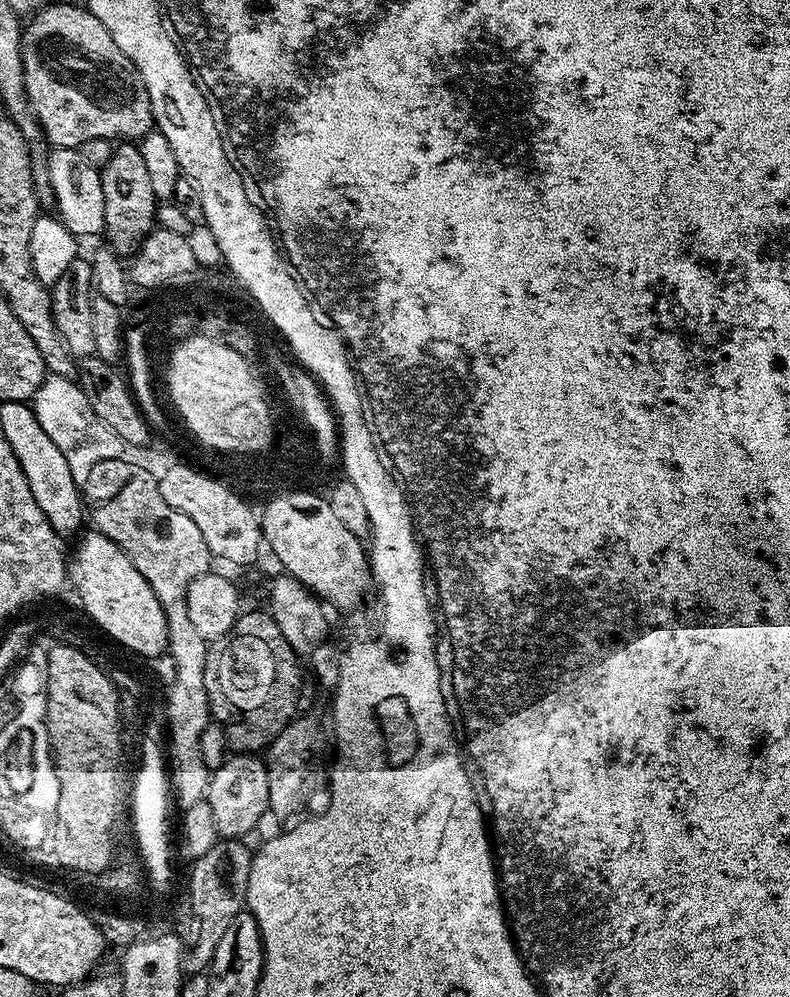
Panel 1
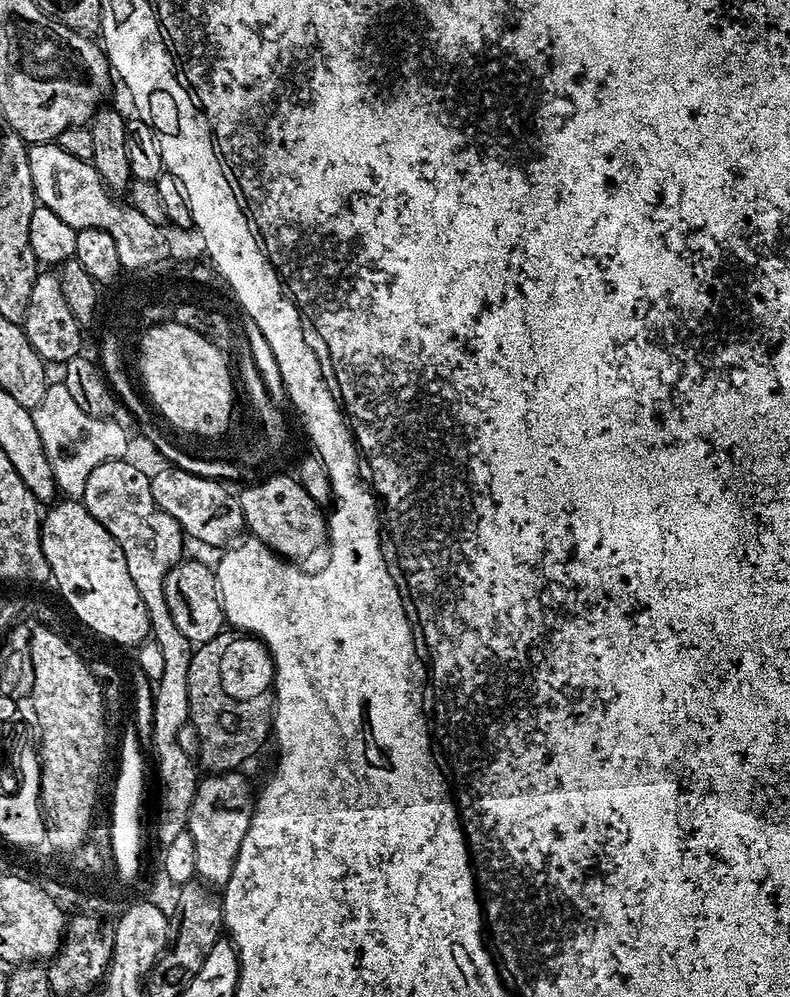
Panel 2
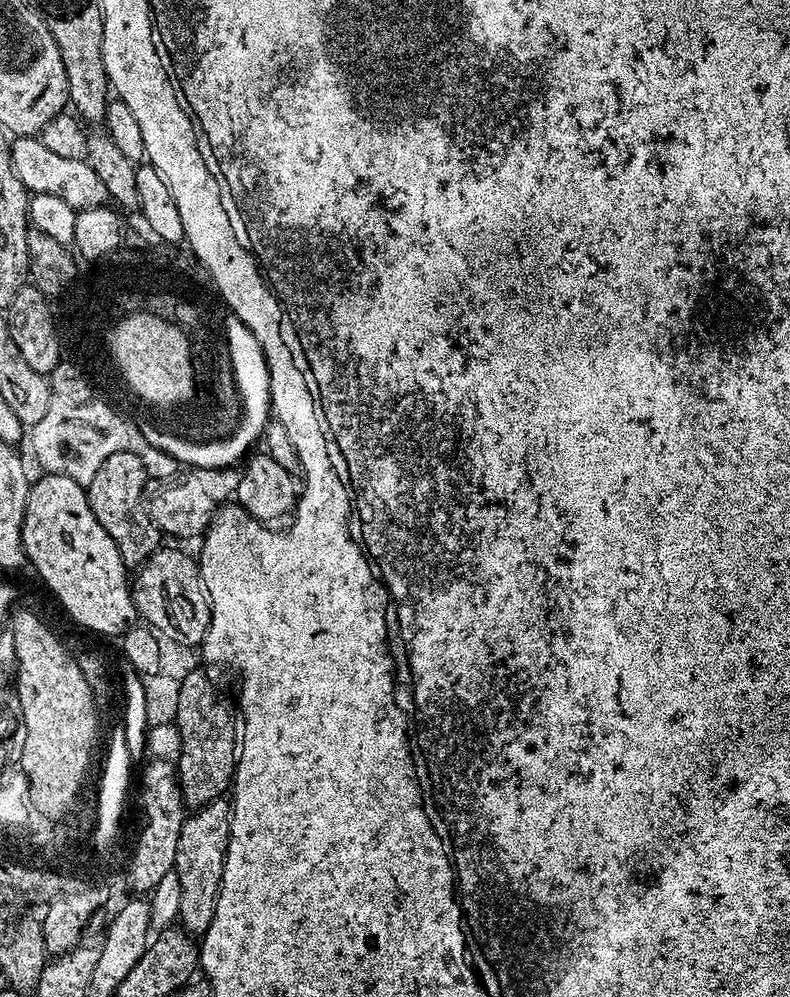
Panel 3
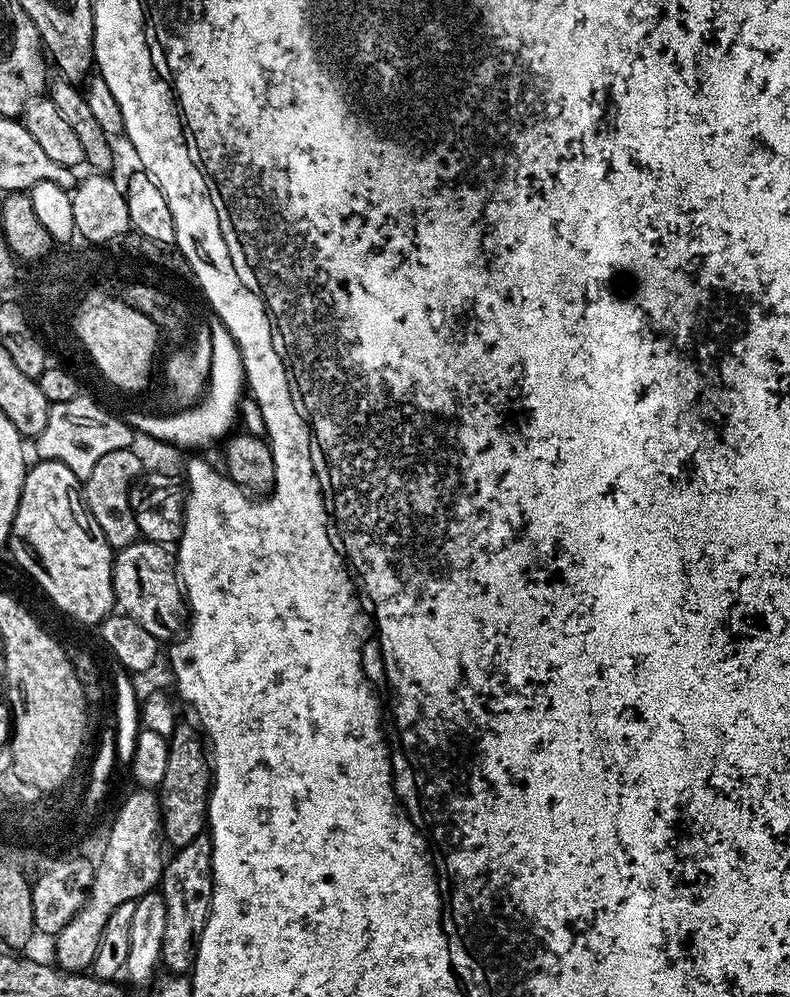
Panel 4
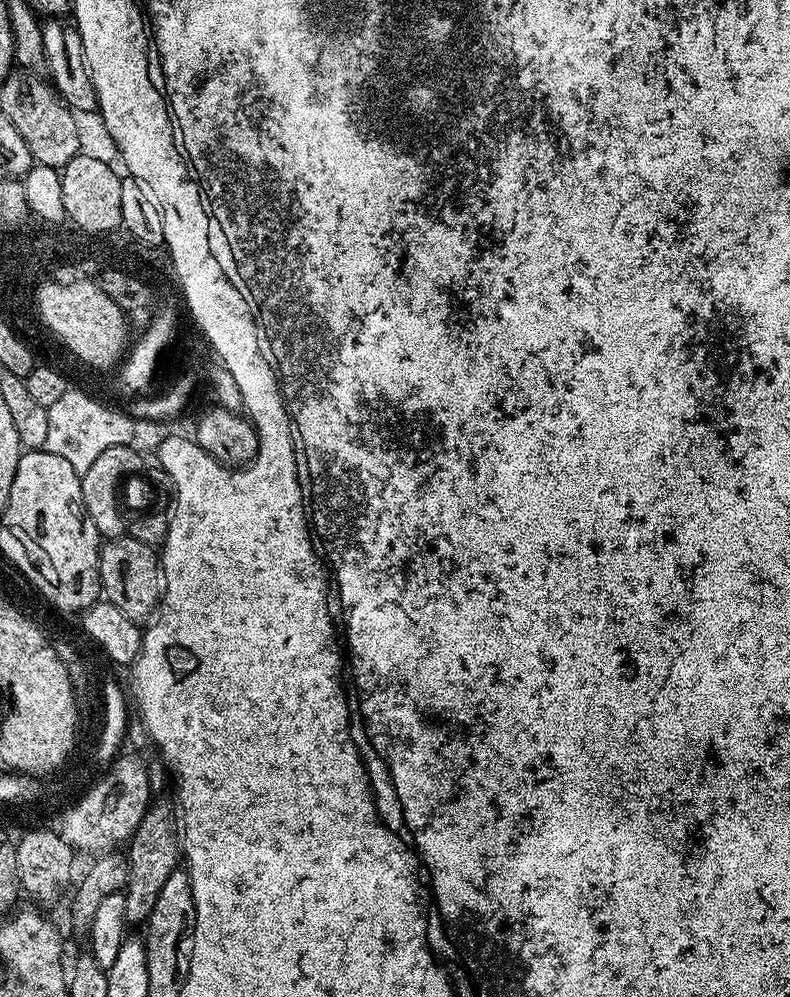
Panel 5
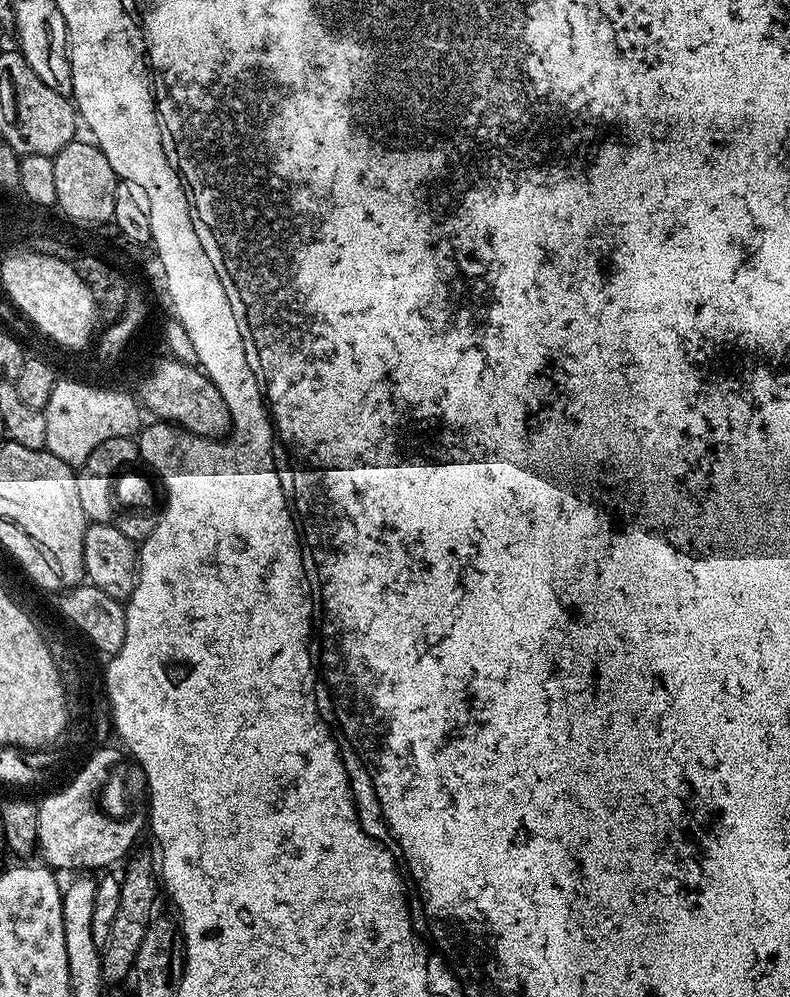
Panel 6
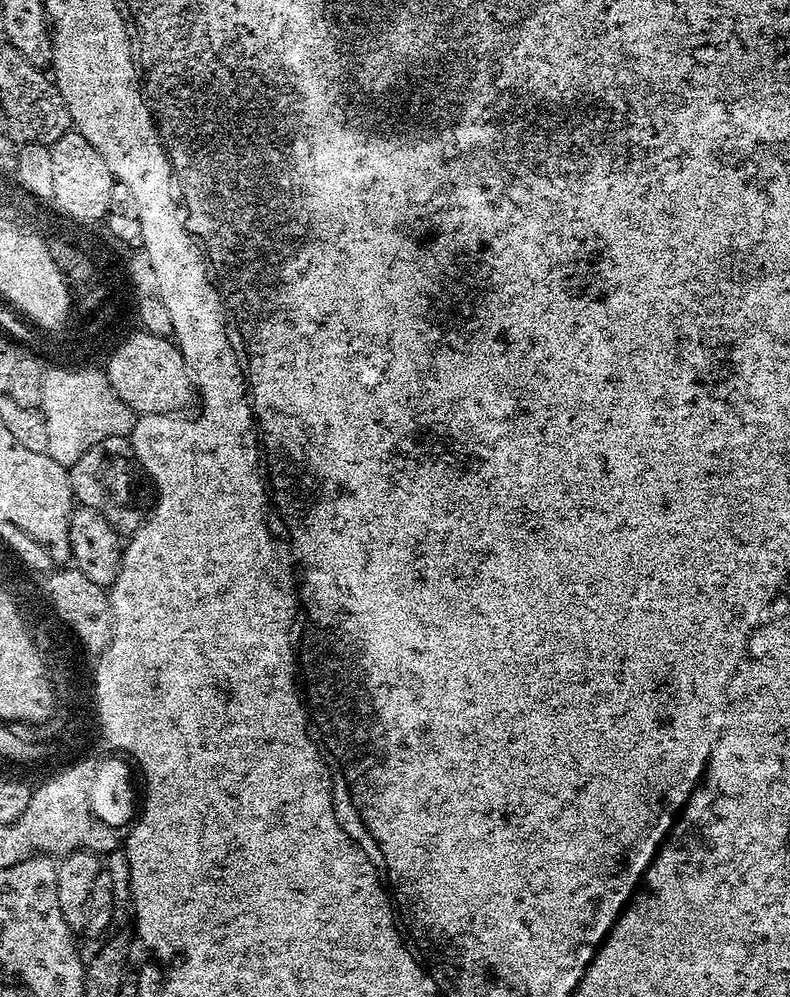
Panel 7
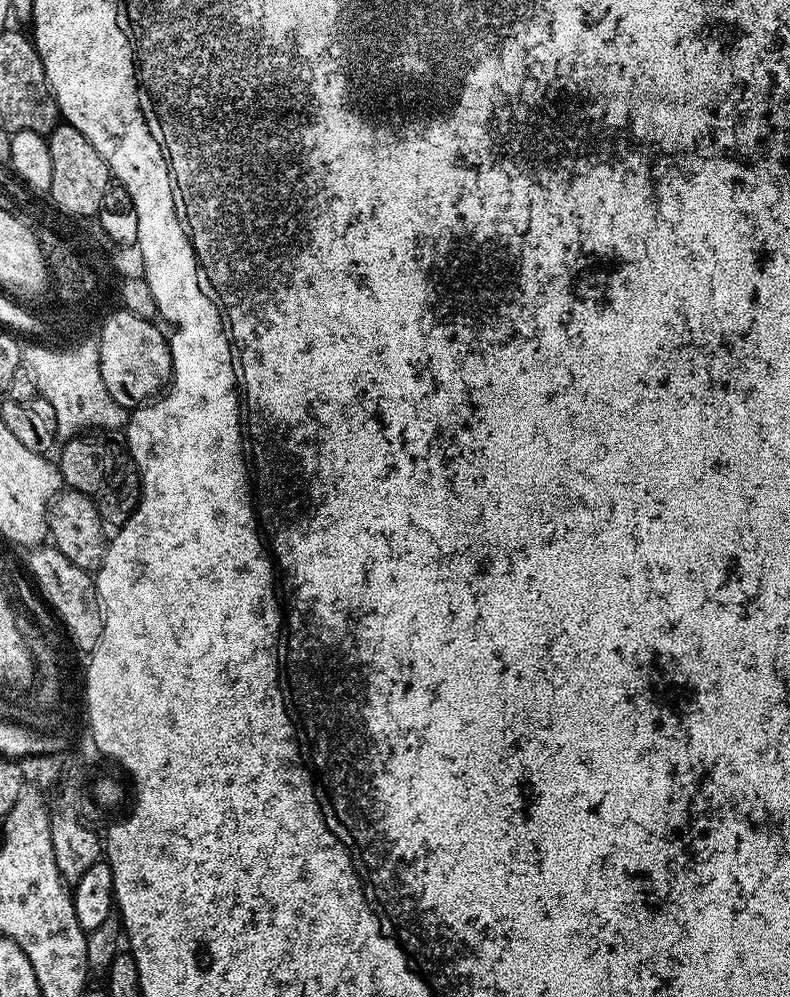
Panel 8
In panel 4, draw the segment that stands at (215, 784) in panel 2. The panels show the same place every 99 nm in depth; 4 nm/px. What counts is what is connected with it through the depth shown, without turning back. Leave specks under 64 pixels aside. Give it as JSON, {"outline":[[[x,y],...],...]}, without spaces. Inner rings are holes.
{"outline":[[[201,834],[184,848],[175,849],[164,865],[158,891],[166,902],[166,930],[162,934],[160,958],[172,974],[188,974],[196,961],[196,947],[212,901],[212,841]]]}

